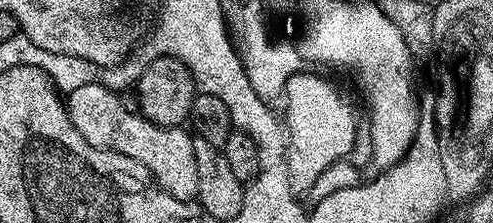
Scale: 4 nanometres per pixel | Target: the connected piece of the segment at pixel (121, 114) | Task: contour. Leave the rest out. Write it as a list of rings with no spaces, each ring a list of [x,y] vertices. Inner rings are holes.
[[[88,82],[70,90],[67,94],[69,123],[77,129],[79,136],[83,136],[83,140],[87,140],[87,144],[139,160],[143,168],[152,172],[154,182],[171,196],[184,202],[196,199],[199,172],[195,165],[194,135],[181,126],[156,126],[148,122],[136,109],[128,110],[121,98],[118,91],[108,90],[99,82]]]

